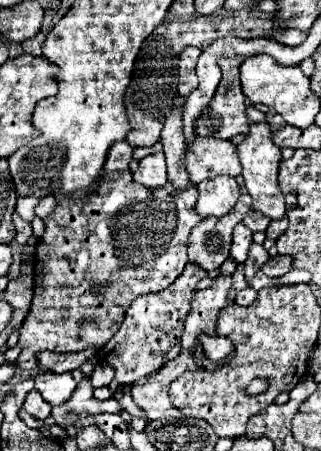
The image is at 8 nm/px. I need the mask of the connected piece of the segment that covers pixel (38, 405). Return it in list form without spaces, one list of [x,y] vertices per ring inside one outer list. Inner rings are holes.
[[[31,390],[29,394],[27,394],[27,400],[25,400],[25,404],[23,404],[23,410],[27,410],[31,416],[35,416],[35,418],[39,418],[39,420],[45,420],[49,414],[51,414],[51,406],[39,396],[39,392],[35,392],[35,390]]]

